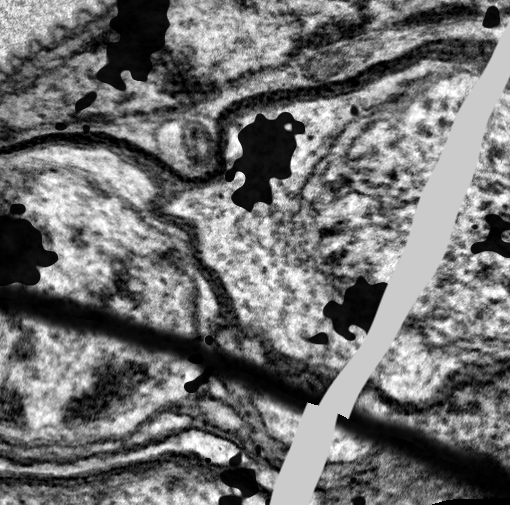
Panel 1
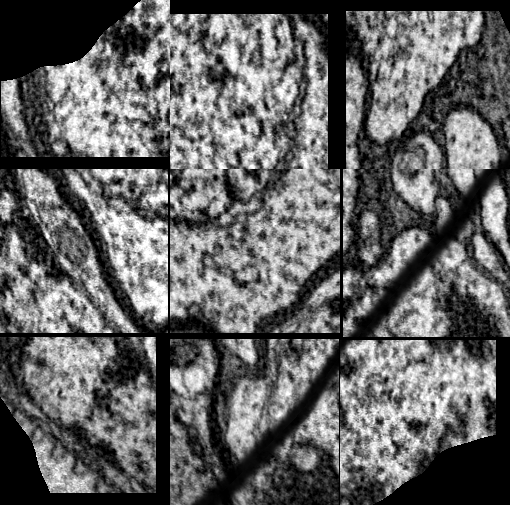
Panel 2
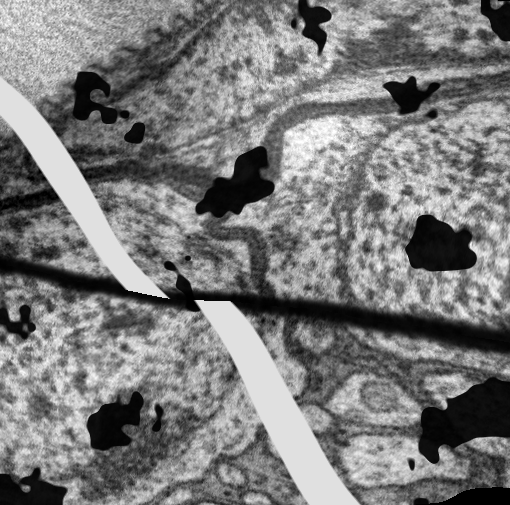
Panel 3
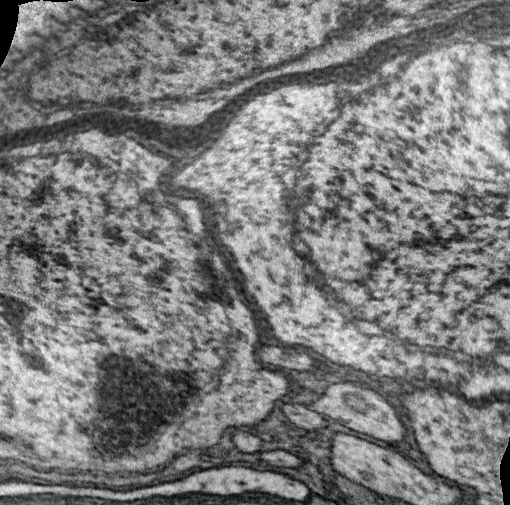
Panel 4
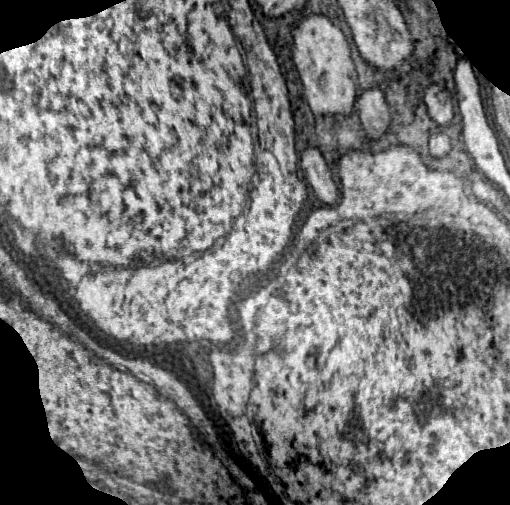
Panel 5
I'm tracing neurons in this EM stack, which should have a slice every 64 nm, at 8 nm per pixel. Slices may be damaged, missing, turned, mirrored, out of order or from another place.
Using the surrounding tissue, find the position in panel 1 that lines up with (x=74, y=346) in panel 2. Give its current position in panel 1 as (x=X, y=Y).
(x=221, y=41)

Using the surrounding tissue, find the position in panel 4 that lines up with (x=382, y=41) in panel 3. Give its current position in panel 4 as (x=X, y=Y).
(x=361, y=1)

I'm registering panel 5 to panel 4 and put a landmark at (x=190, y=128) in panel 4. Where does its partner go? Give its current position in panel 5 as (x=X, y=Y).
(x=174, y=363)

